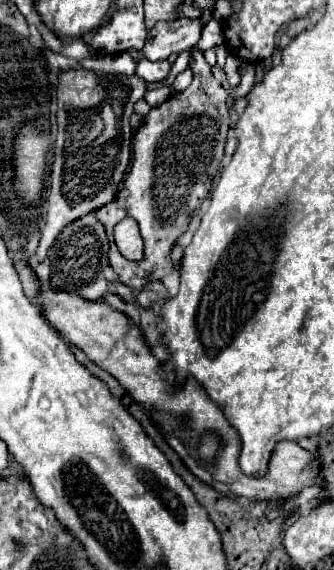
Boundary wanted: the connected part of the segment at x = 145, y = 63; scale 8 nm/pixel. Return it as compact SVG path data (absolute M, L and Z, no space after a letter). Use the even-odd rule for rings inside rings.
M141 55L135 73L144 82L152 82L152 80L164 80L168 76L168 70L170 70L168 62L151 62Z

